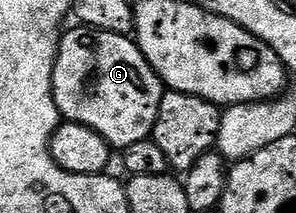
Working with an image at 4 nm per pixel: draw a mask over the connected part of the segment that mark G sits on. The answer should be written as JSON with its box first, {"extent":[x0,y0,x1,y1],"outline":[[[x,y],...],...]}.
{"extent":[53,24,167,152],"outline":[[[80,24],[74,27],[74,30],[66,29],[62,33],[61,46],[57,50],[53,69],[53,95],[57,111],[61,113],[64,121],[78,122],[99,132],[109,142],[110,147],[123,152],[131,144],[139,144],[139,140],[152,135],[153,125],[159,116],[159,104],[167,87],[153,71],[132,37],[103,32]]]}

